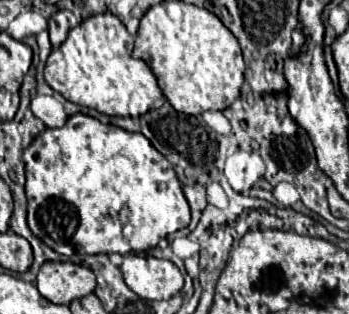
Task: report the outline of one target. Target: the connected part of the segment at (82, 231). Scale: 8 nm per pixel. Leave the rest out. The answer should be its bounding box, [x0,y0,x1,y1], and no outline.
[23,114,191,256]

